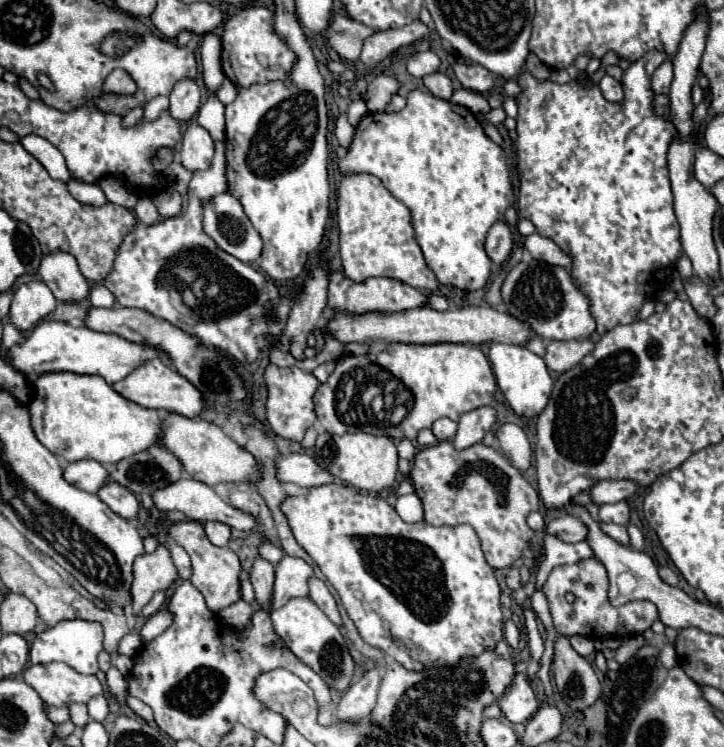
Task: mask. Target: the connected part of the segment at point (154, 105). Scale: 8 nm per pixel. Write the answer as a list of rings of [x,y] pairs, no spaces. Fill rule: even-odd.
[[[156,96],[146,104],[146,112],[144,112],[144,120],[156,120],[166,108],[168,108],[170,100],[166,96]]]

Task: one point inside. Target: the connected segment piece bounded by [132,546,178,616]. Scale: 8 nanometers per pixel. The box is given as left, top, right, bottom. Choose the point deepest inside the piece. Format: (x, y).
(152, 572)

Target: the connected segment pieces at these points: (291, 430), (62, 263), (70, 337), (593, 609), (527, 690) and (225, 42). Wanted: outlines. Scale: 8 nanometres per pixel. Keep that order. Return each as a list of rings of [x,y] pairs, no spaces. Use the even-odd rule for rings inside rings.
[[[270,364],[264,372],[264,380],[268,386],[268,400],[266,400],[266,420],[270,430],[288,440],[300,442],[304,438],[304,432],[314,426],[316,422],[316,412],[314,412],[314,402],[312,396],[316,388],[320,386],[318,378],[312,372],[304,372],[296,366],[292,368],[280,368],[276,364]]]
[[[68,252],[46,254],[40,262],[38,274],[60,302],[82,302],[90,292],[74,256]]]
[[[44,320],[28,332],[28,336],[14,344],[6,352],[6,360],[10,364],[32,378],[38,378],[48,372],[74,372],[74,374],[96,374],[102,376],[108,384],[114,384],[122,378],[126,378],[138,364],[154,358],[158,352],[154,348],[126,342],[124,338],[116,334],[102,334],[88,328],[74,328],[66,322],[56,320]]]
[[[588,558],[576,564],[556,566],[550,572],[548,580],[544,582],[542,590],[550,604],[554,628],[564,636],[582,634],[582,636],[594,636],[594,638],[600,638],[600,636],[626,638],[626,636],[642,634],[658,618],[658,608],[648,600],[634,600],[634,602],[626,602],[624,606],[614,608],[608,602],[606,568],[598,558]],[[568,594],[574,596],[574,602],[568,602]]]
[[[516,672],[512,684],[504,690],[500,702],[498,702],[504,718],[512,724],[526,722],[534,712],[540,708],[540,702],[536,698],[536,692],[532,690],[530,682],[526,680],[526,674]]]
[[[252,6],[234,14],[222,32],[222,68],[236,86],[252,86],[256,82],[284,80],[294,66],[294,52],[274,32],[274,12],[264,6]]]

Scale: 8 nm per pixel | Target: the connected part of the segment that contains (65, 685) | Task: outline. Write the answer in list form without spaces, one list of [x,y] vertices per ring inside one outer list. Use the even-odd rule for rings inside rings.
[[[58,662],[30,666],[24,672],[24,682],[50,706],[70,706],[76,700],[90,700],[90,696],[102,694],[104,690],[96,676],[78,674]]]

